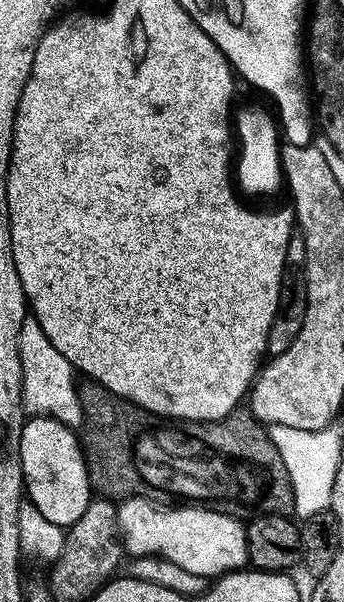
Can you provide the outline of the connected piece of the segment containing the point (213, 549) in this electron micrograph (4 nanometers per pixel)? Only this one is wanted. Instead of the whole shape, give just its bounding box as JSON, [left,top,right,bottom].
[120,498,248,580]

